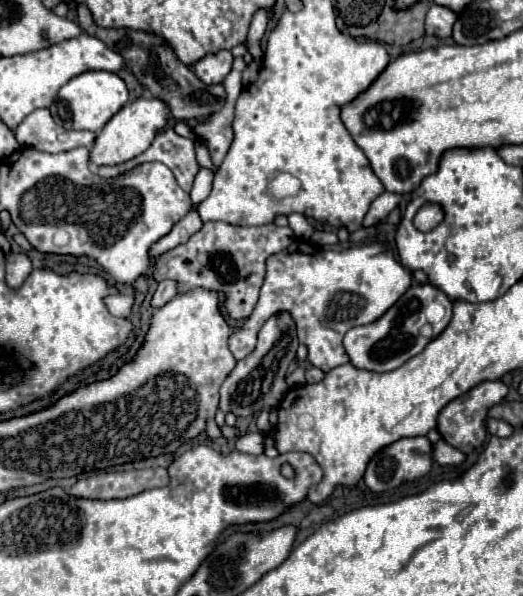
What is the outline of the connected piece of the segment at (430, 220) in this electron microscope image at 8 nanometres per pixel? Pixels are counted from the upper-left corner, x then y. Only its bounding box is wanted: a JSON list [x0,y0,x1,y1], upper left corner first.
[414,203,444,231]

